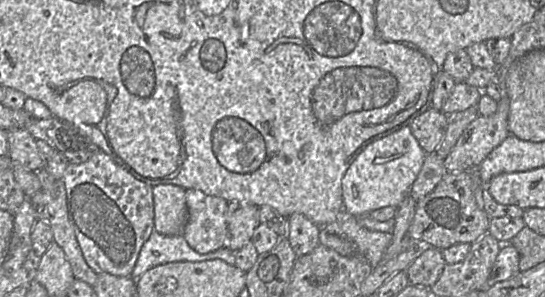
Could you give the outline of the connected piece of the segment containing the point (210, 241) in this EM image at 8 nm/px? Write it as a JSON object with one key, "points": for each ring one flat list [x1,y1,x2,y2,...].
{"points":[[186,190,187,222,182,237,200,254,227,247,228,202,200,190]]}

